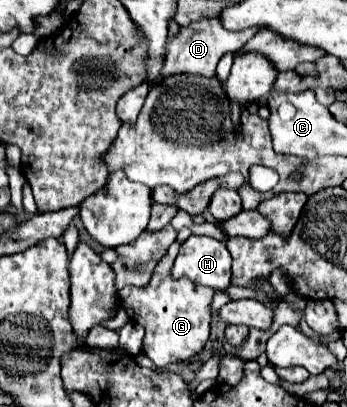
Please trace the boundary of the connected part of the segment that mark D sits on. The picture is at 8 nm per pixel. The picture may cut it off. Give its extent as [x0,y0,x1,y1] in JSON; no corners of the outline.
[158,17,258,81]

